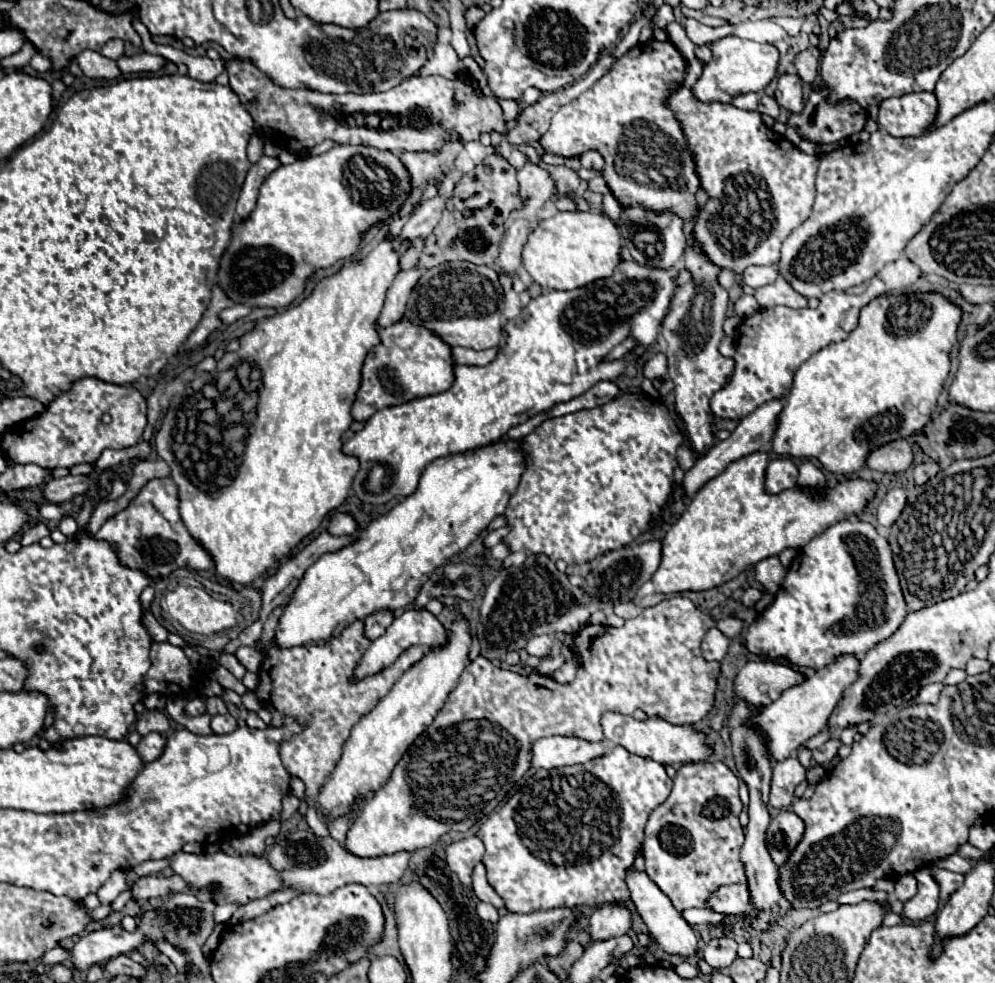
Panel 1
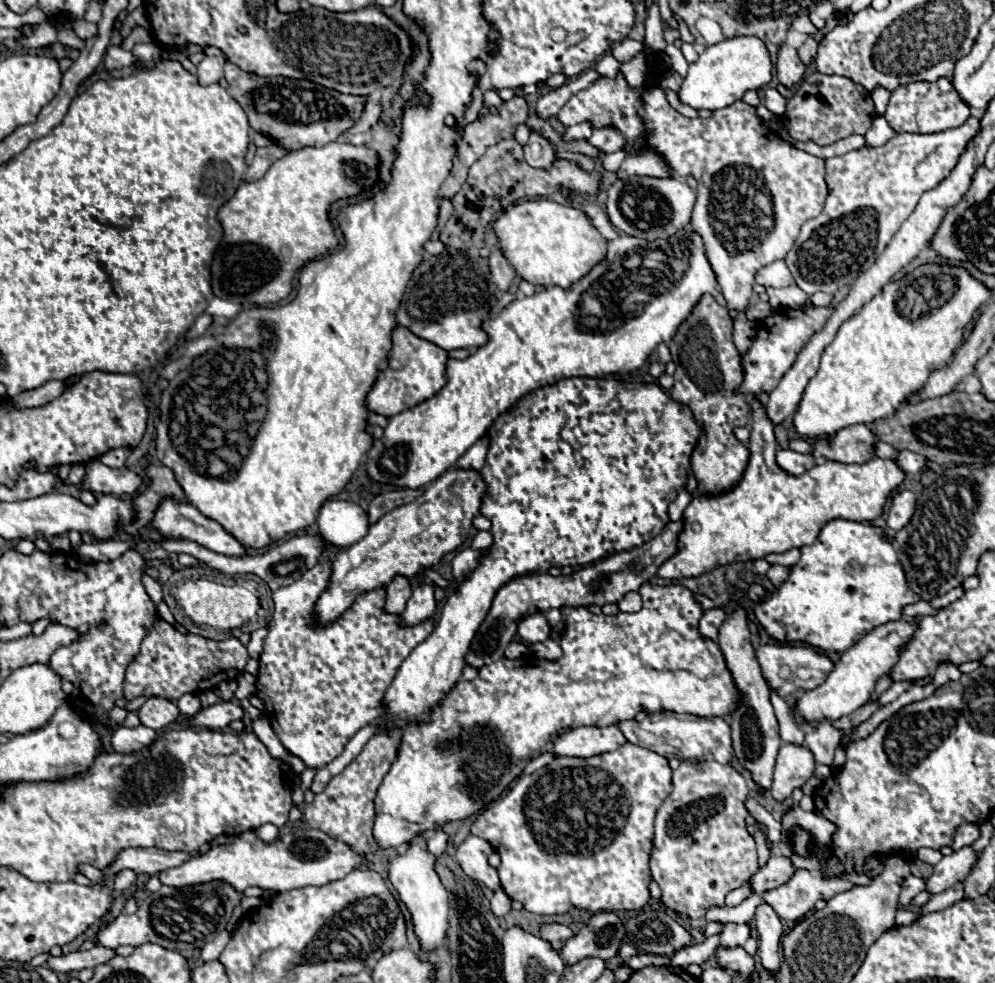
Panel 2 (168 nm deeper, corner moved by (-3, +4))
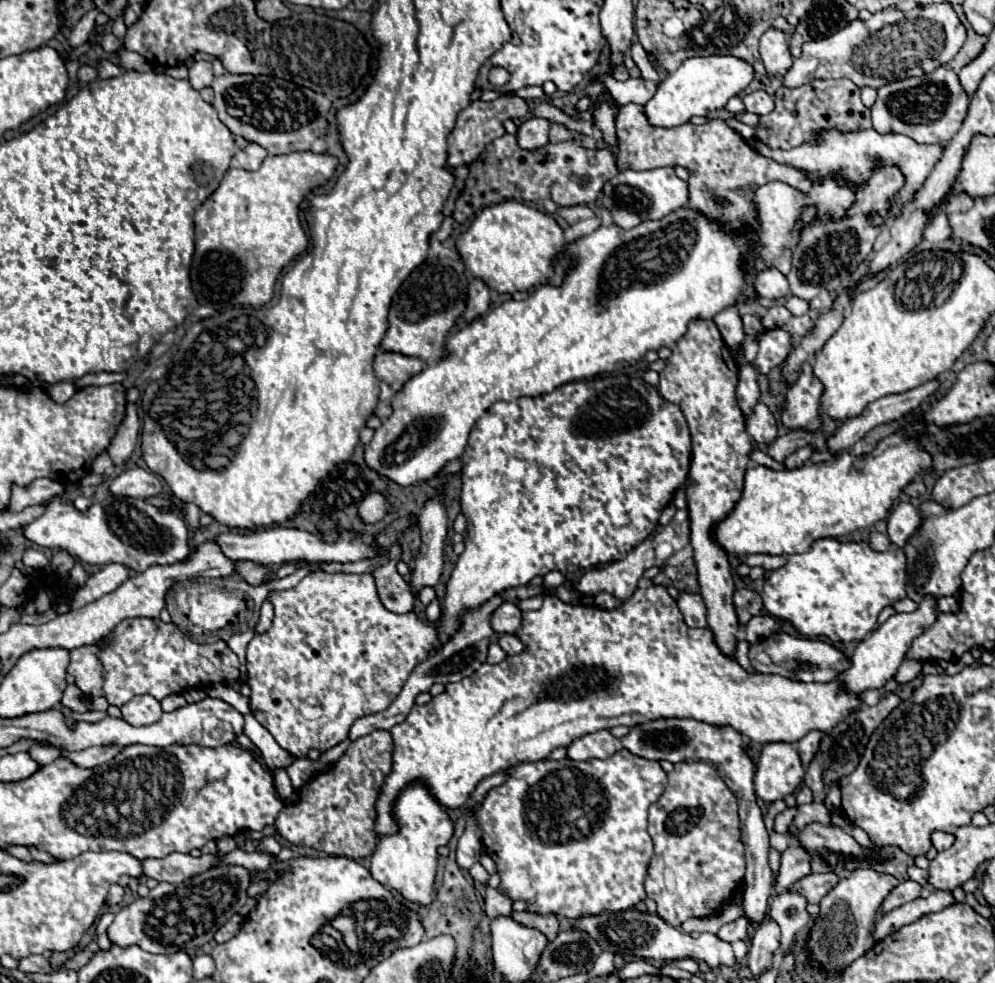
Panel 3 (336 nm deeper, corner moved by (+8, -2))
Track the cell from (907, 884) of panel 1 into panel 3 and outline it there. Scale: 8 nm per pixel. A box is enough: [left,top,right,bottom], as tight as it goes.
[881,880,921,912]

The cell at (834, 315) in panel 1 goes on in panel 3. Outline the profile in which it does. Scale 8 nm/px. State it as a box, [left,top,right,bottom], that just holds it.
[753,326,791,374]

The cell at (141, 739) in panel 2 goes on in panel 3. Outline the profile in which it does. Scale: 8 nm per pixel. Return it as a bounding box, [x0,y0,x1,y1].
[63,744,123,768]

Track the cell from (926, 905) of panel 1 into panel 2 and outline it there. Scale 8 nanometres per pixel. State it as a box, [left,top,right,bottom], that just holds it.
[926,846,978,894]

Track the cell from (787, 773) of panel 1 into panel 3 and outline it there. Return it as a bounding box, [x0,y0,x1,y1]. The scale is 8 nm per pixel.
[755,742,805,804]

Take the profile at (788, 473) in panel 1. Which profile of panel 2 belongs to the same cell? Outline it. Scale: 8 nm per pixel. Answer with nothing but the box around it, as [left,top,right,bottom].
[776,450,814,476]

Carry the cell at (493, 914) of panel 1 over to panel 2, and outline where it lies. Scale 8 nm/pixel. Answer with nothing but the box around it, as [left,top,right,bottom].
[490,890,512,918]

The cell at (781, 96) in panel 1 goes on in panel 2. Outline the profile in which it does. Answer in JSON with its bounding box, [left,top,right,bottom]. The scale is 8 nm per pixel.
[776,44,806,88]

